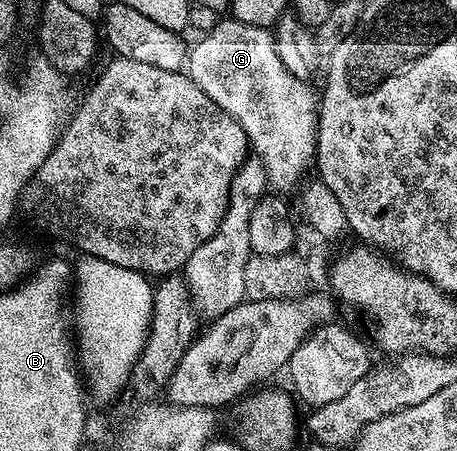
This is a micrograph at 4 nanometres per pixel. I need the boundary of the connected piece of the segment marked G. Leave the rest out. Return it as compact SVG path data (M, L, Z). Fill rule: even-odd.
M224 17L196 47L194 44L190 48L185 71L205 92L205 97L209 97L209 101L221 105L221 109L225 109L225 113L229 113L229 117L233 117L233 121L245 129L250 150L263 162L268 184L276 192L288 193L304 182L303 174L307 166L312 166L315 157L317 95L307 88L304 80L287 71L278 56L275 41L276 36L268 28L245 25L236 19Z

